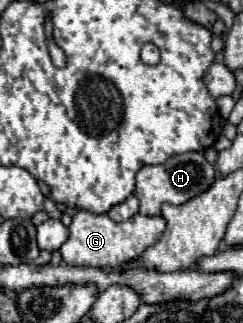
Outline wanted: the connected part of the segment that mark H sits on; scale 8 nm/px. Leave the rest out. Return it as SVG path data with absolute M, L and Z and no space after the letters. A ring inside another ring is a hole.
M182 153L176 157L170 157L166 163L160 165L144 165L136 175L136 197L140 199L140 213L142 215L160 215L162 203L182 205L184 201L190 201L208 185L212 185L216 175L216 167L204 159L202 153Z

